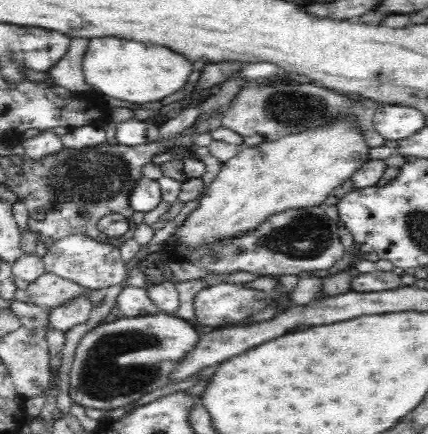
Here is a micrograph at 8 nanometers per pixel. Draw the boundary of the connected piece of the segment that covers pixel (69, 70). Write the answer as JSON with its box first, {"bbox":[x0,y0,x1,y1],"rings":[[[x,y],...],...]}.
{"bbox":[49,37,95,94],"rings":[[[73,37],[69,43],[67,53],[55,63],[49,73],[53,81],[69,91],[85,94],[95,93],[93,86],[85,80],[83,61],[89,48],[90,39],[87,37]]]}

